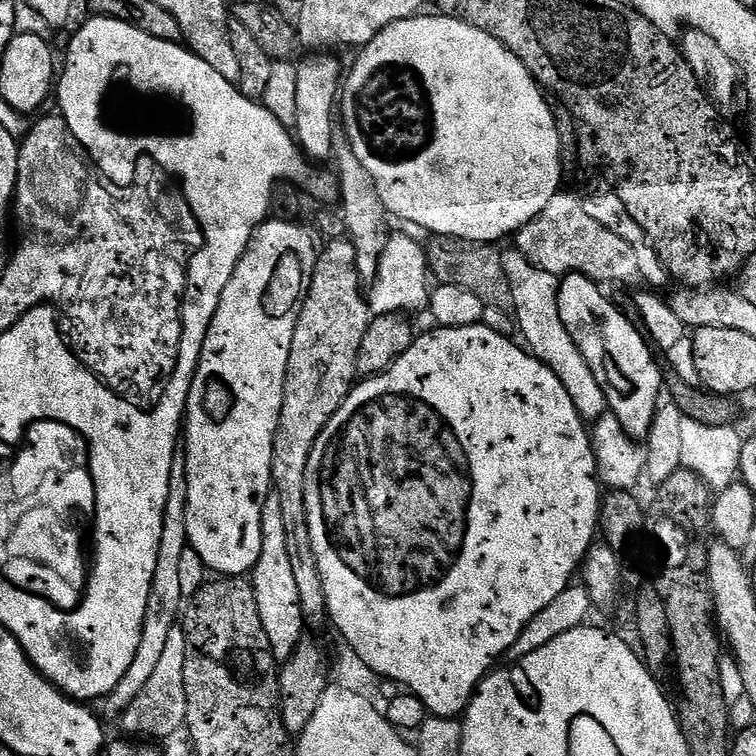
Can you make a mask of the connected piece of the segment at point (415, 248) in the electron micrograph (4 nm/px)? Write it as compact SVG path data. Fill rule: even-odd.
M393 231L386 242L386 250L382 250L382 258L378 262L378 274L370 281L370 291L366 299L368 307L377 316L382 314L409 314L419 308L427 309L430 304L430 265L425 245L419 244L412 236L404 232Z

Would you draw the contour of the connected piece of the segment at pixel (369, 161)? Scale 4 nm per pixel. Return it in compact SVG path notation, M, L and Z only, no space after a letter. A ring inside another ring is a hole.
M417 14L411 16L408 20L395 20L390 26L386 26L377 36L368 44L363 45L359 49L356 61L352 64L352 69L347 69L346 79L342 84L342 95L338 100L338 108L342 113L342 128L348 131L348 140L346 140L347 147L352 149L353 154L358 158L358 162L362 162L362 166L366 166L366 170L370 174L370 178L376 183L378 194L382 198L384 207L388 209L393 217L396 216L400 220L409 220L412 224L417 224L420 228L425 228L428 232L433 232L431 235L436 238L451 238L453 240L463 240L470 244L490 244L495 245L496 240L504 240L515 237L522 226L526 226L534 218L538 218L538 214L542 214L542 210L546 210L546 206L550 206L550 202L555 198L560 189L560 171L562 165L560 163L560 147L558 146L558 130L556 129L556 117L552 114L552 104L549 101L544 101L545 93L542 91L536 79L533 78L526 66L518 59L514 53L503 44L497 42L490 34L486 34L482 30L478 30L469 24L462 24L452 19L451 16L443 14L435 14L436 16L424 16L425 14Z

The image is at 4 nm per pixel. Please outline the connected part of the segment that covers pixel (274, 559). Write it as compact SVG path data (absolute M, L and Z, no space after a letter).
M275 494L269 495L262 510L262 554L258 554L258 562L252 568L250 583L258 602L258 614L262 614L262 626L266 626L266 634L270 638L272 652L277 661L290 659L300 641L305 639L306 625L302 606L298 602L297 579L294 578L294 569L290 566L290 550L286 550L282 502Z

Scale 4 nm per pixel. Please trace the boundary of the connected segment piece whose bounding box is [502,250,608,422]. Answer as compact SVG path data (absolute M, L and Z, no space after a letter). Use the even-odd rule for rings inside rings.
M505 251L502 255L502 270L506 270L506 278L510 278L510 294L514 294L514 306L511 311L522 337L533 356L536 356L566 386L578 414L586 422L594 422L608 412L606 394L602 386L598 386L598 378L594 378L594 370L590 370L590 362L582 358L582 350L570 338L570 330L562 322L558 314L558 290L561 277L550 274L546 270L538 270L521 252Z

